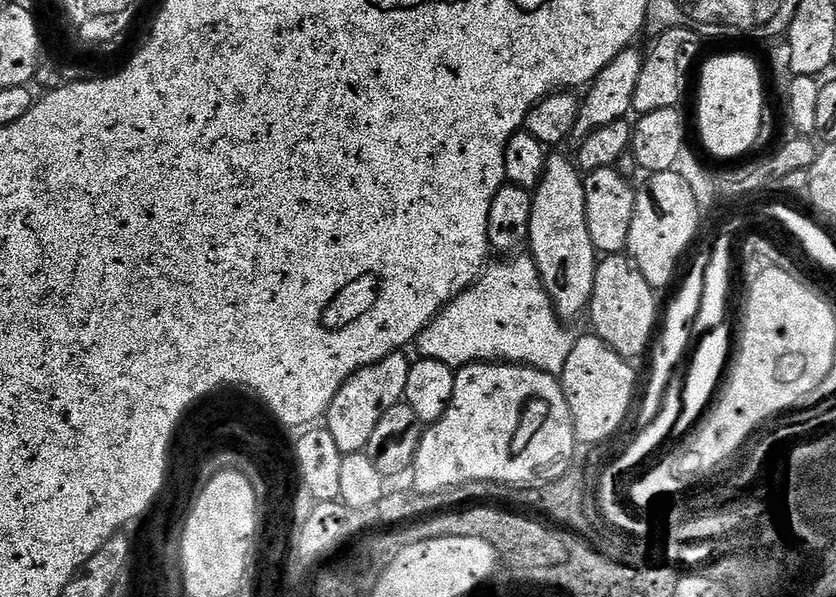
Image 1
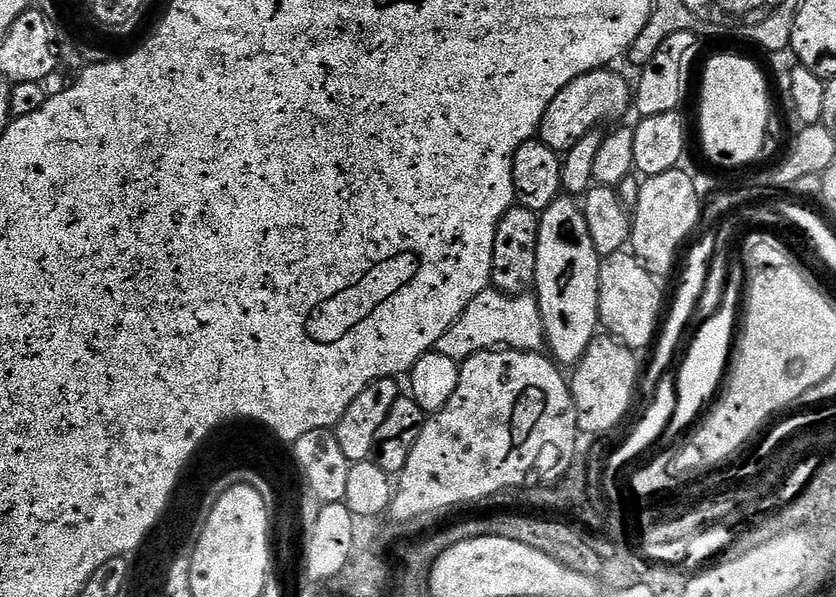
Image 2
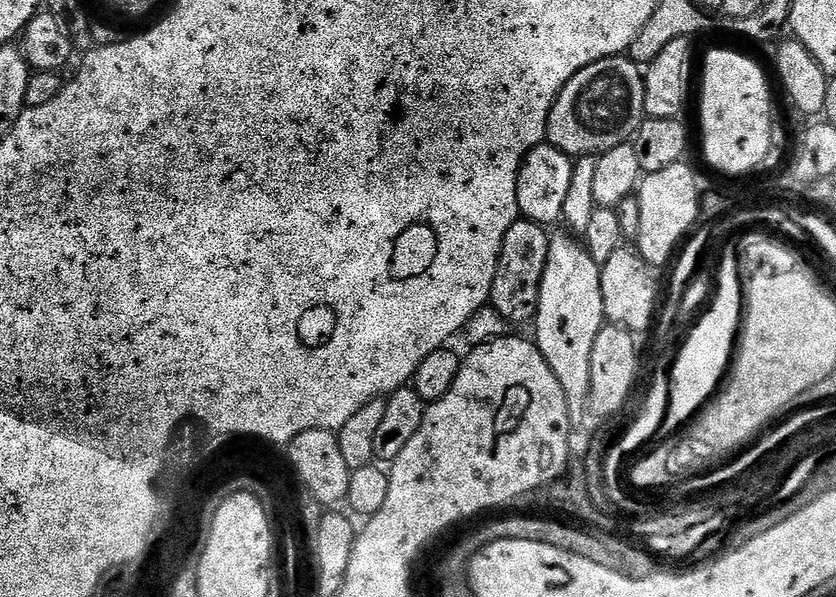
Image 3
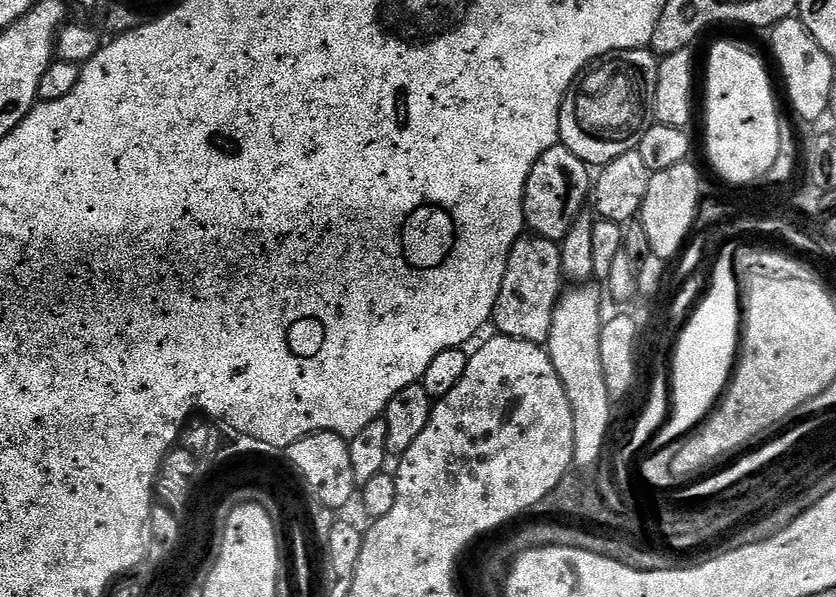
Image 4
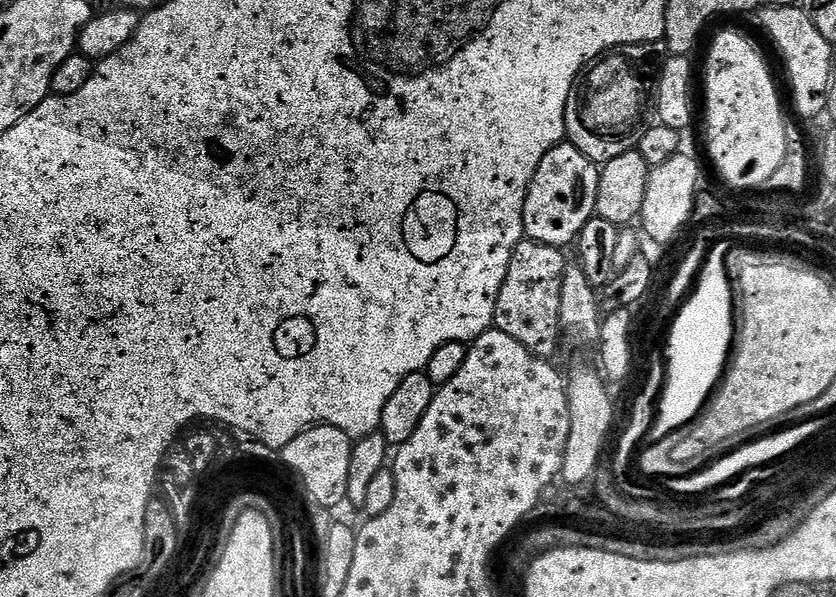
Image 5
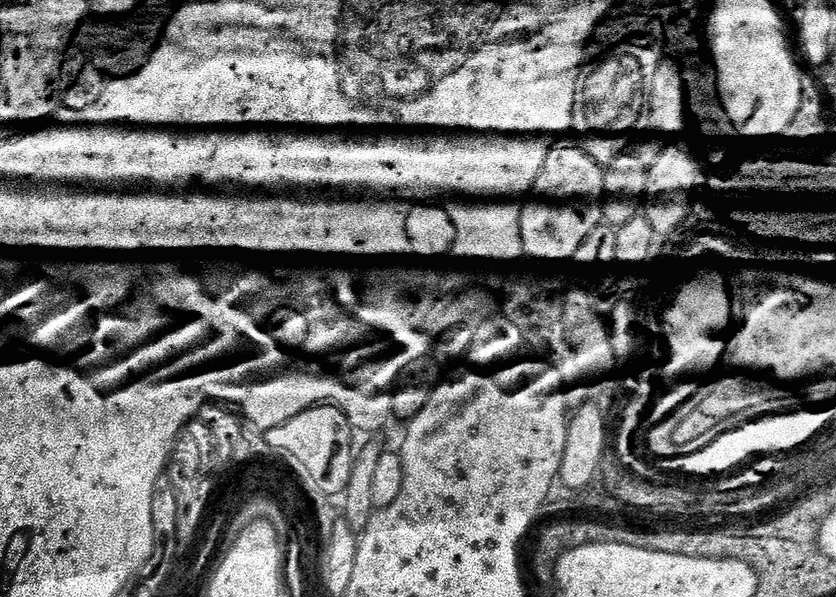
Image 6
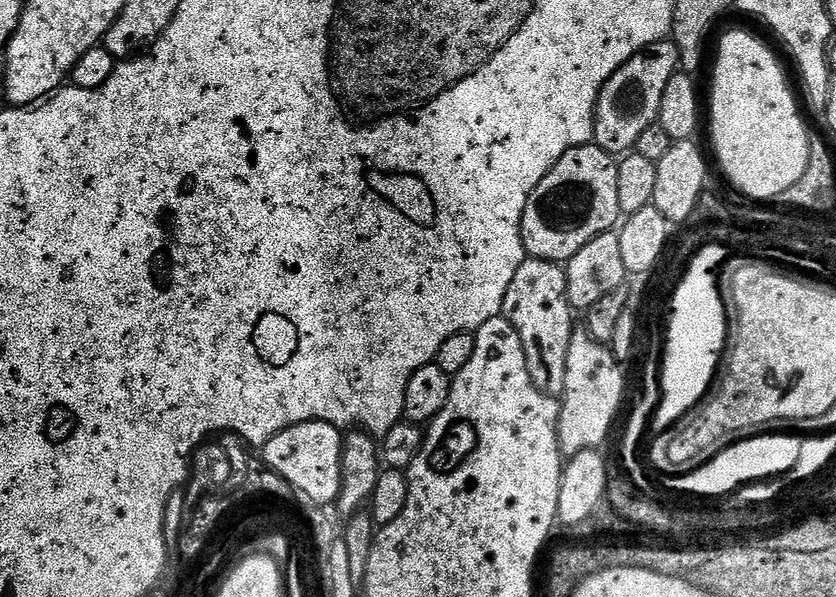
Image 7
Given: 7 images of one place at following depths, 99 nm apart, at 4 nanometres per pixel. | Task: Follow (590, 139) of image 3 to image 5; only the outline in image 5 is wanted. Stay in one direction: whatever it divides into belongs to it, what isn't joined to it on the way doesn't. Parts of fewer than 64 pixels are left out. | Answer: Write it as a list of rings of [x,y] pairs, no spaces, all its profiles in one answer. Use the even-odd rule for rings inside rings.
[[[621,44],[619,48],[605,52],[603,56],[592,61],[579,76],[575,77],[572,93],[564,106],[564,130],[567,143],[572,144],[586,158],[593,160],[597,166],[639,149],[642,134],[654,120],[654,93],[660,88],[660,68],[657,65],[643,64],[640,55],[646,52],[642,44]]]

